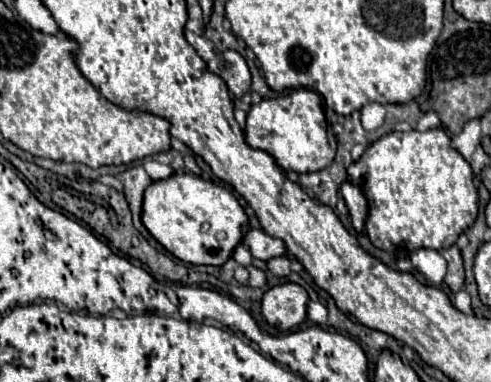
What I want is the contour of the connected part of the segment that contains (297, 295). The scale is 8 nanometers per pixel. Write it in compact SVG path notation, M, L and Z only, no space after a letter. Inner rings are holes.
M284 282L262 296L262 316L270 326L286 332L306 320L306 304L306 290L294 282Z

